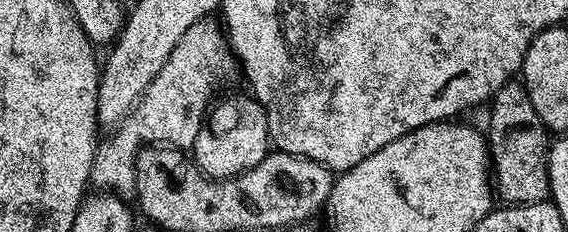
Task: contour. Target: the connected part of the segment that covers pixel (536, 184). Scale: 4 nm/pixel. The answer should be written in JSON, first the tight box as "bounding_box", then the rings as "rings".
{"bounding_box":[488,79,552,205],"rings":[[[514,79],[507,81],[498,88],[488,108],[490,108],[488,144],[492,185],[497,196],[499,193],[506,205],[527,205],[547,200],[550,197],[552,137],[540,115],[536,115],[536,107],[532,107],[528,99],[525,84]]]}

